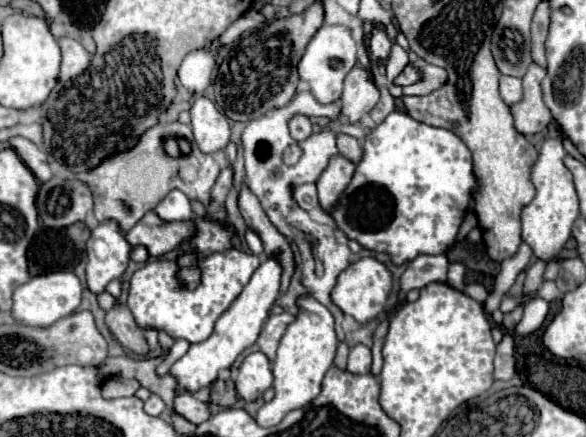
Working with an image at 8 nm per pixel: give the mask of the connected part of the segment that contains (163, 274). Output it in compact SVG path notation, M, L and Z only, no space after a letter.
M228 248L224 252L212 252L208 256L198 258L200 282L196 288L188 288L178 278L180 268L176 260L152 260L134 272L130 280L128 308L134 314L138 328L162 330L174 340L182 338L188 340L190 344L196 344L212 334L218 316L230 308L230 304L250 282L258 266L260 266L258 256L246 254L236 248Z

